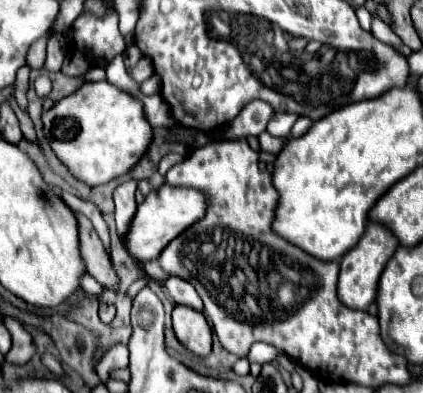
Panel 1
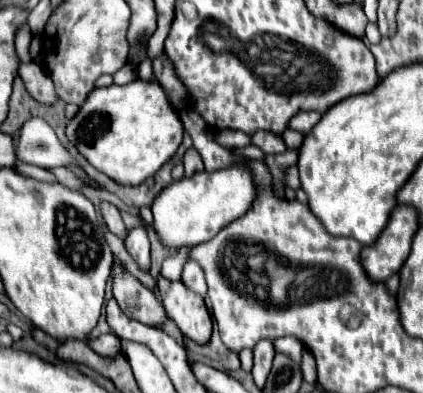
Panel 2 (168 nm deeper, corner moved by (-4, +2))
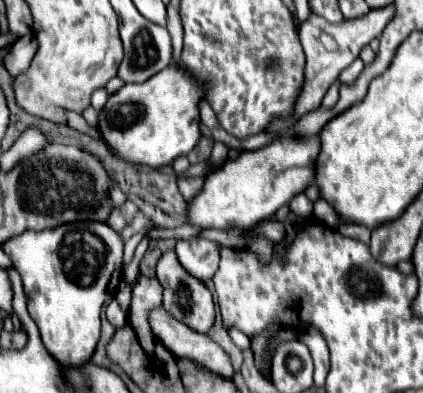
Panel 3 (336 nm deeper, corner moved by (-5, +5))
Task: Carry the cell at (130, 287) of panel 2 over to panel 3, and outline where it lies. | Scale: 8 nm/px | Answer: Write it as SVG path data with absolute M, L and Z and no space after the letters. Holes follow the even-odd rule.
M162 305L154 307L148 315L152 333L164 343L164 347L176 357L190 357L204 363L210 371L222 377L232 377L232 365L228 355L206 335L190 329L188 325L174 319Z

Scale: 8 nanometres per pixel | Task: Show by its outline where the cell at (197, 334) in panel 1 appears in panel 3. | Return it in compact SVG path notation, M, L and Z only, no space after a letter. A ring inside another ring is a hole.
M166 251L158 265L156 265L156 277L164 287L164 307L184 325L188 325L190 329L196 329L200 333L206 333L212 323L214 323L214 303L212 303L212 293L206 289L206 285L202 281L198 281L196 277L192 277L190 273L186 273L180 265L180 261L176 259L174 251Z

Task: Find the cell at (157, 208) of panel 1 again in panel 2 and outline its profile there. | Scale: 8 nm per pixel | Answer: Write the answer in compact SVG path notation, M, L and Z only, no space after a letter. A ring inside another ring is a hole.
M247 162L233 164L215 172L199 172L191 178L183 178L167 186L153 202L155 232L165 246L181 248L195 246L205 242L211 236L219 234L219 228L231 224L239 216L245 216L251 210L251 204L257 196L257 184Z

